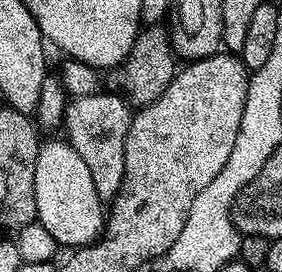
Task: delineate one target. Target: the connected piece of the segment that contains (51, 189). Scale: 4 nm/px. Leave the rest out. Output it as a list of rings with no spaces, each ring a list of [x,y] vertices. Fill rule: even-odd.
[[[66,139],[45,140],[34,163],[36,221],[50,231],[57,246],[83,247],[99,241],[106,228],[106,205],[94,187],[94,178],[82,155]]]

